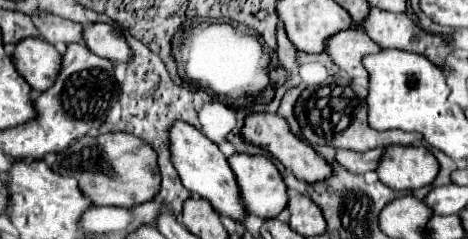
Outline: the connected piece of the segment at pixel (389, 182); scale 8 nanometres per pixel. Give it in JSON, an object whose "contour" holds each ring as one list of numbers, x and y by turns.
{"contour":[[392,144,376,168,380,182,392,190,414,190,430,184,438,174,438,160,424,146]]}

